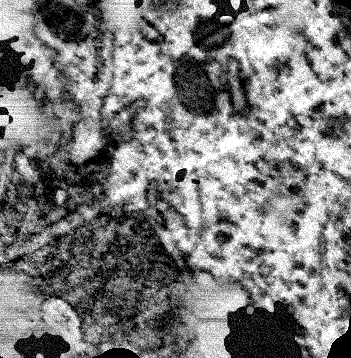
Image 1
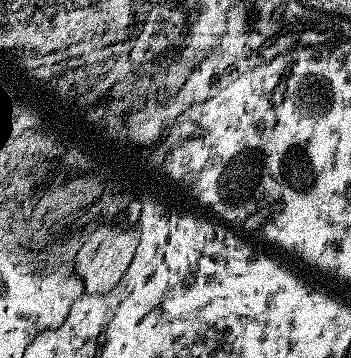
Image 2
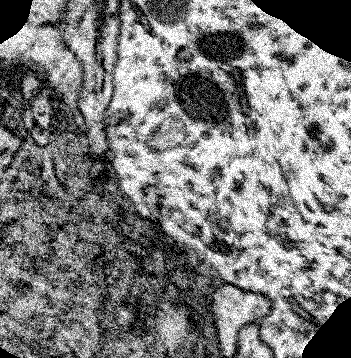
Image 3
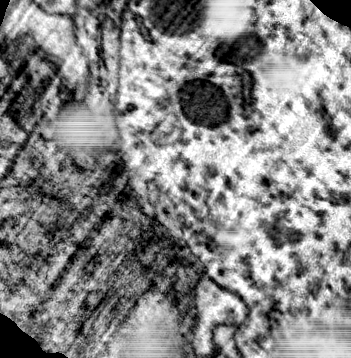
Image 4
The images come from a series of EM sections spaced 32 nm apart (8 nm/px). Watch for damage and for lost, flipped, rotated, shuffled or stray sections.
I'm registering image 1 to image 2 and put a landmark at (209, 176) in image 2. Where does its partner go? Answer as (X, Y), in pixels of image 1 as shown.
(177, 116)

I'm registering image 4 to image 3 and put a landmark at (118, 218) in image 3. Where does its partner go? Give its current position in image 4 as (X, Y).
(121, 215)

